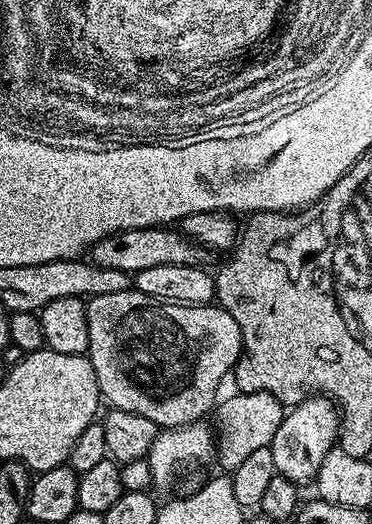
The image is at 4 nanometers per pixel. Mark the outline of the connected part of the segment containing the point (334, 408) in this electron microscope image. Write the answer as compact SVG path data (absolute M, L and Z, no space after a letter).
M313 395L305 399L301 405L291 406L285 412L270 446L277 474L295 481L301 487L307 486L307 481L308 484L315 482L323 459L337 444L339 436L340 409L335 401L323 395Z

